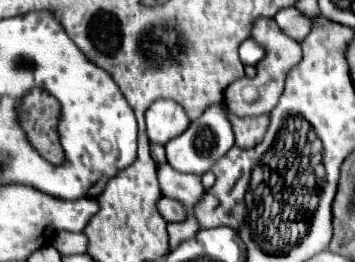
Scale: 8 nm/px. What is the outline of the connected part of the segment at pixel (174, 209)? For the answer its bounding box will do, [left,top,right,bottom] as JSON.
[159,197,187,223]

